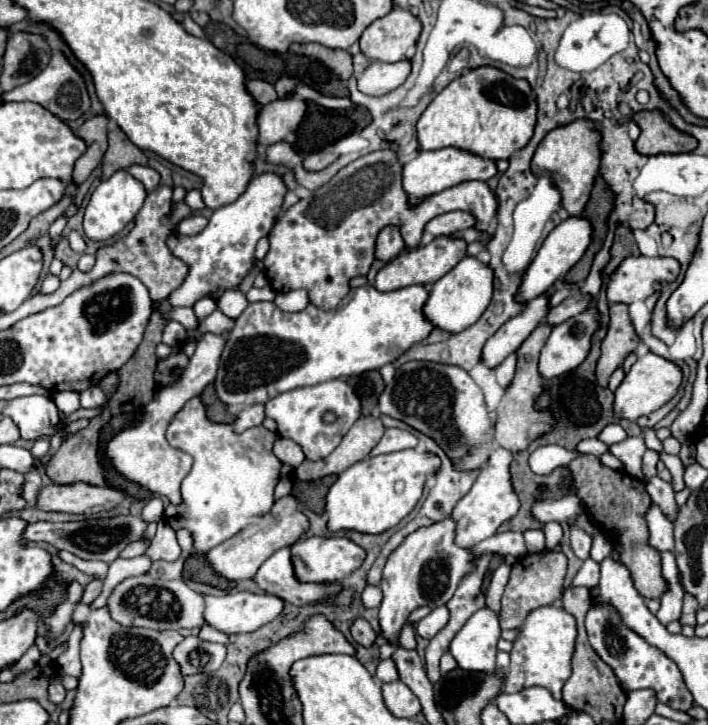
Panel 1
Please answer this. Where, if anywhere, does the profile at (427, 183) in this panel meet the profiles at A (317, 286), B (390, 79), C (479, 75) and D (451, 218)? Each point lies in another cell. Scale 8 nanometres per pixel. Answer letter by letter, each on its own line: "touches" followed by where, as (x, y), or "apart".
A: touches (432, 193)
B: apart
C: touches (462, 149)
D: apart

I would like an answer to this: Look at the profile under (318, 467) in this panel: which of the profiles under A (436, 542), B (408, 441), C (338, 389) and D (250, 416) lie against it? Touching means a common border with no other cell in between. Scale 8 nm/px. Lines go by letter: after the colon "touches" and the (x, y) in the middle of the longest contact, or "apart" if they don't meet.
A: apart
B: touches (378, 442)
C: touches (330, 452)
D: apart

